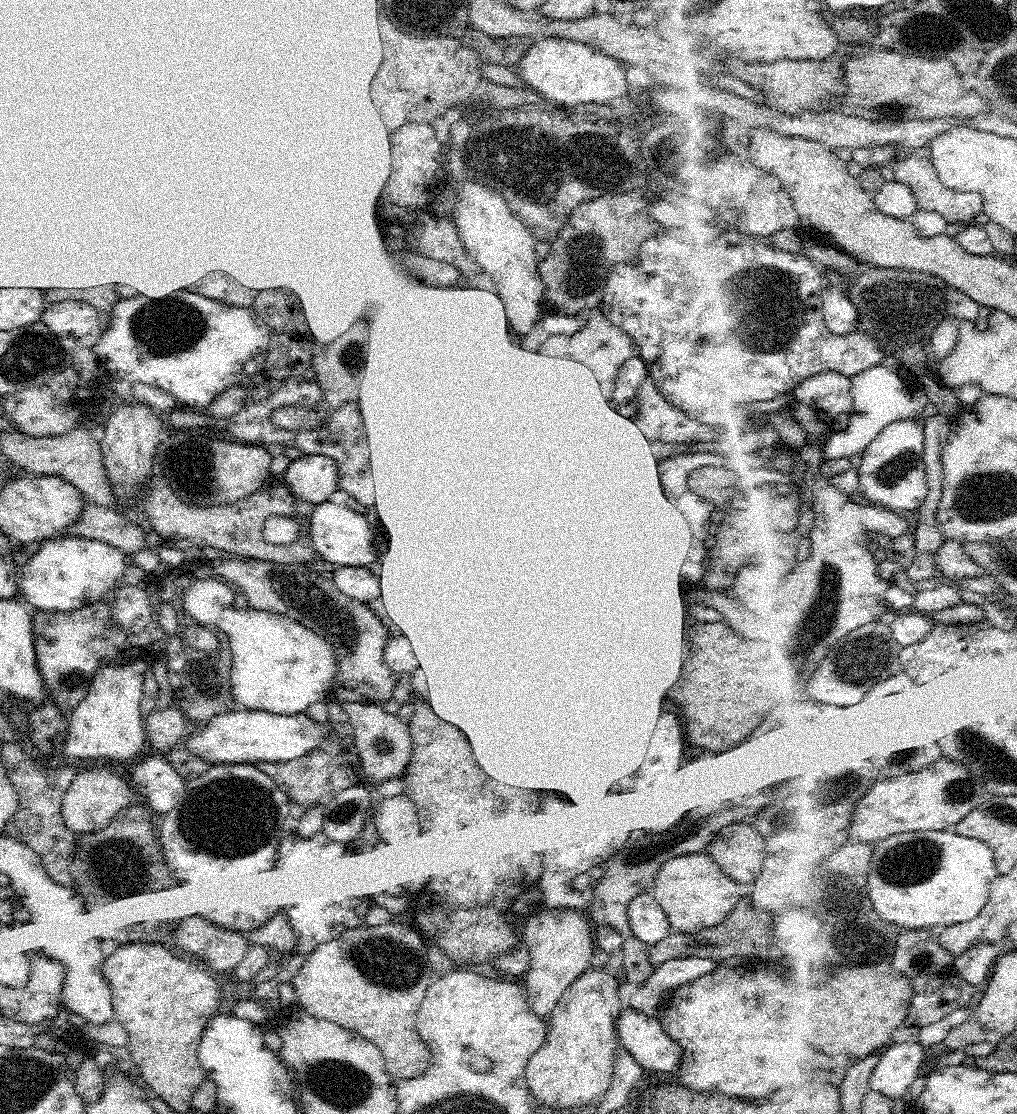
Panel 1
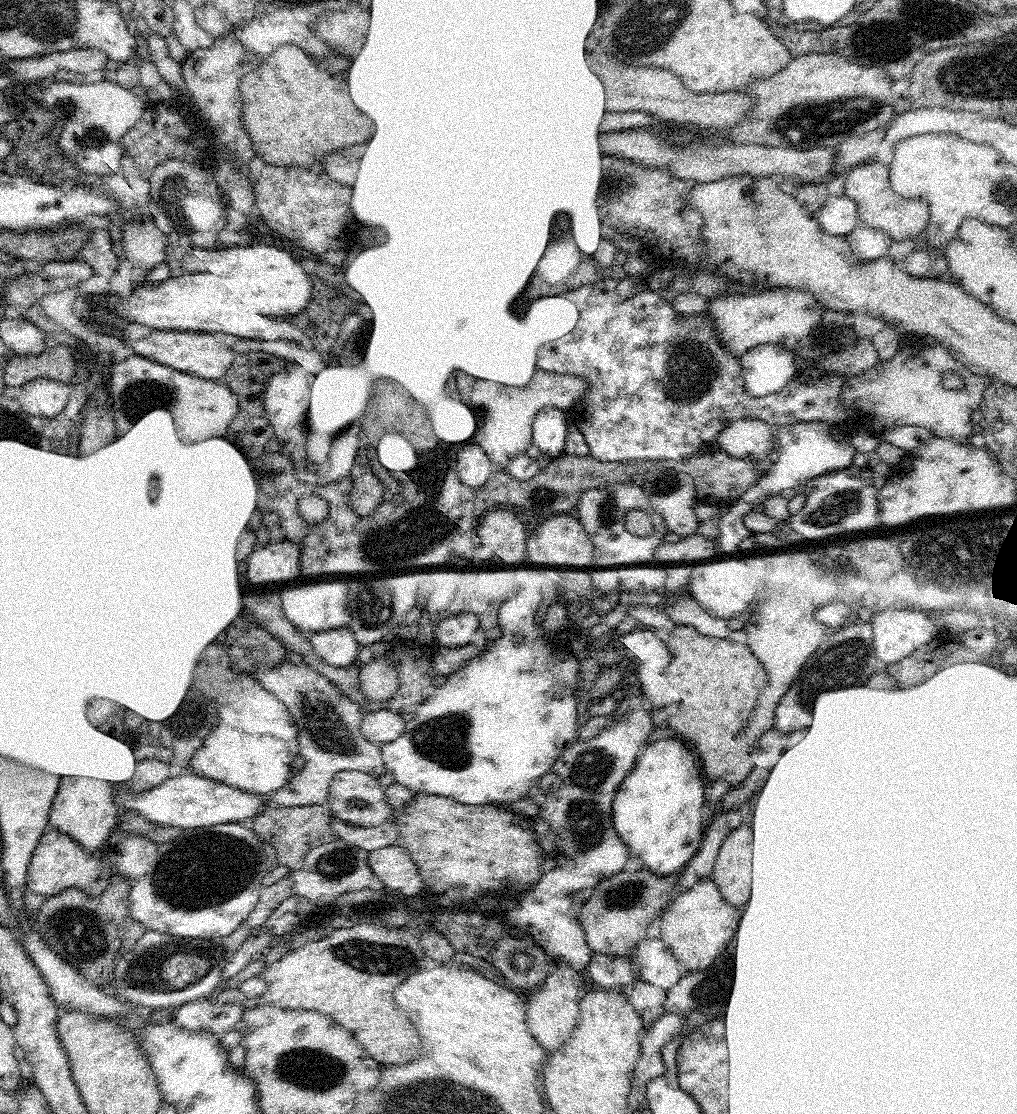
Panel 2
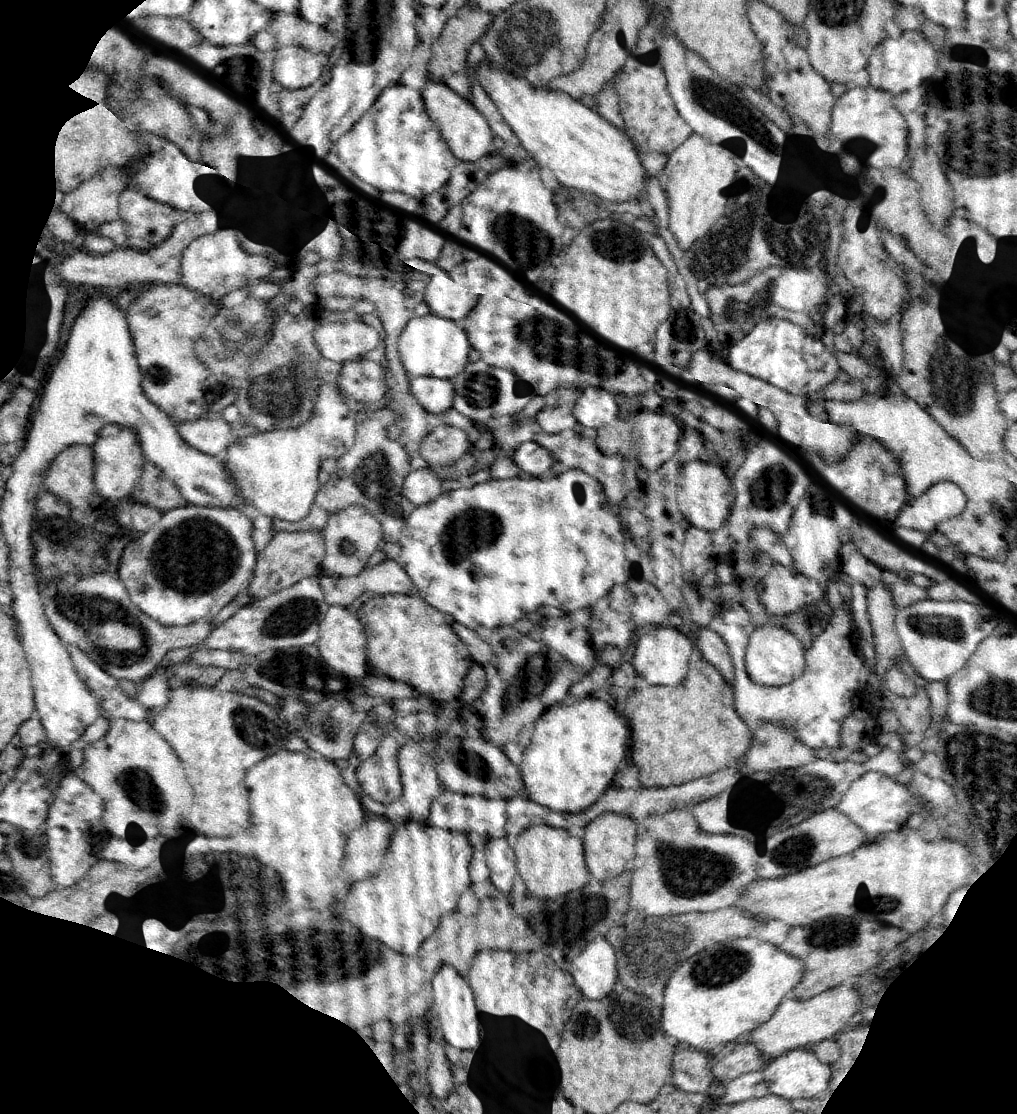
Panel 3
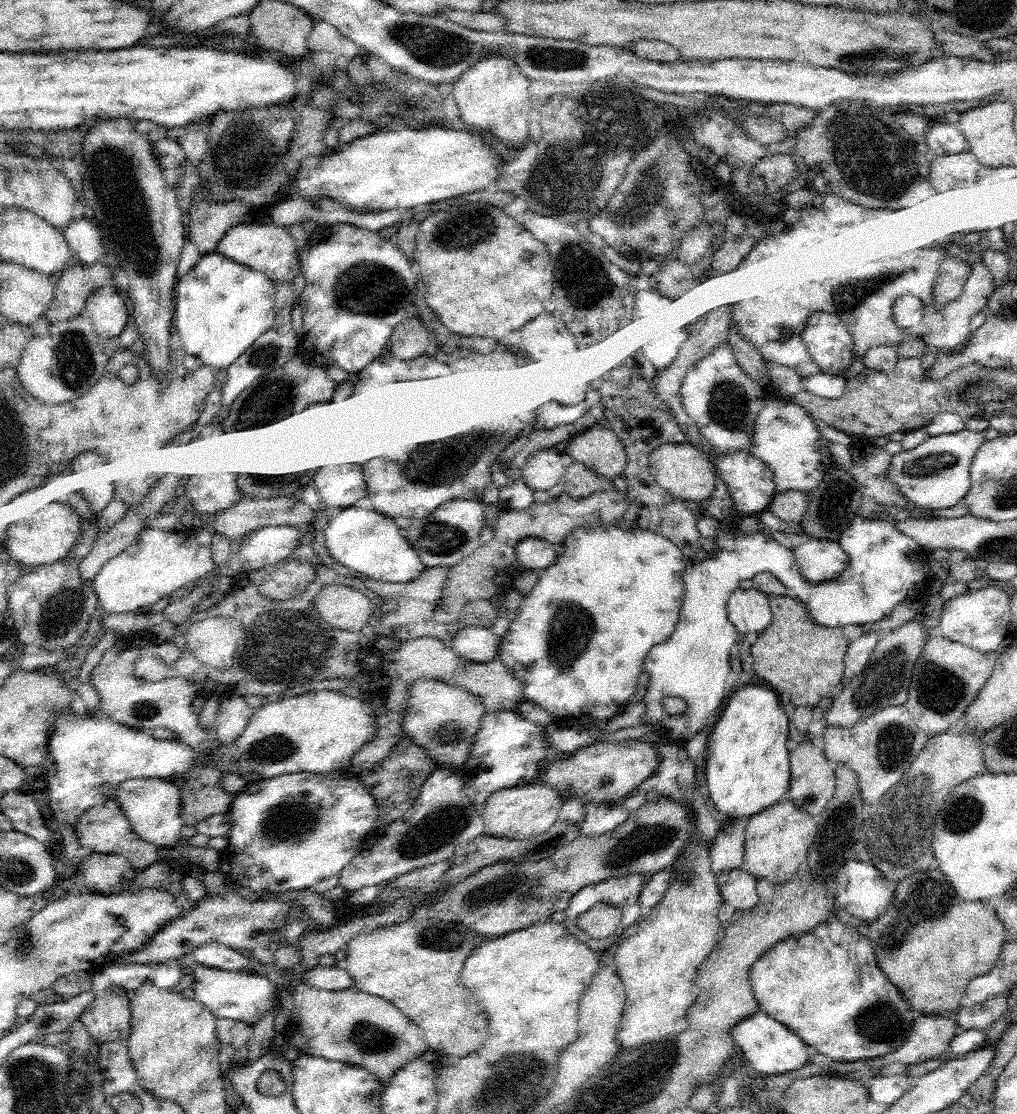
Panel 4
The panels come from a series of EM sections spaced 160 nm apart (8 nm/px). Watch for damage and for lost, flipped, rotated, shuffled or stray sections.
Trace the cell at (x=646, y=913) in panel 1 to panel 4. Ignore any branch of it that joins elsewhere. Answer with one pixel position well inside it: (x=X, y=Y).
(x=738, y=889)

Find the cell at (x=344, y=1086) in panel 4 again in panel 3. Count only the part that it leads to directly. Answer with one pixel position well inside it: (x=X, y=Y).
(x=76, y=838)

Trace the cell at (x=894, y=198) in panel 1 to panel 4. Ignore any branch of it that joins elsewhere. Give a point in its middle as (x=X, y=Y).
(x=941, y=140)

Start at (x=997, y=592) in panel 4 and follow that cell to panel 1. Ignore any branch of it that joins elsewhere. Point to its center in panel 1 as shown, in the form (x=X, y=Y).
(x=908, y=630)

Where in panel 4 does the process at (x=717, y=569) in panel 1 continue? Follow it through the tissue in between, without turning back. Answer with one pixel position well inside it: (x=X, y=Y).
(x=789, y=507)

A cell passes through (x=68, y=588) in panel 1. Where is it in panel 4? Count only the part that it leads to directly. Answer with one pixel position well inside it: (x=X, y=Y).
(x=159, y=563)

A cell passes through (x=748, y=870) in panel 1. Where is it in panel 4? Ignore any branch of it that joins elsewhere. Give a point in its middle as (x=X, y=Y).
(x=811, y=782)

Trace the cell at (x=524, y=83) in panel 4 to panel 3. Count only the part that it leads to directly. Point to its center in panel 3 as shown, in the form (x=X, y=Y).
(x=699, y=177)

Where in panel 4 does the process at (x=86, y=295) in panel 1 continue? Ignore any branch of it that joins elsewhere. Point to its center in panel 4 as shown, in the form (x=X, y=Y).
(x=71, y=292)

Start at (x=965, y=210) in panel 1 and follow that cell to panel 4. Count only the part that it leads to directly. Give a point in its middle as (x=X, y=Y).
(x=989, y=132)

